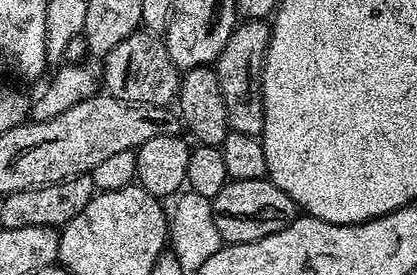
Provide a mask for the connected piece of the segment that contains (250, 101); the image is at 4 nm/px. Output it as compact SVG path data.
M246 18L238 21L233 27L231 36L227 36L227 44L224 44L215 63L229 128L235 132L243 132L247 136L258 136L263 128L261 65L265 62L269 28L270 23L260 18Z

